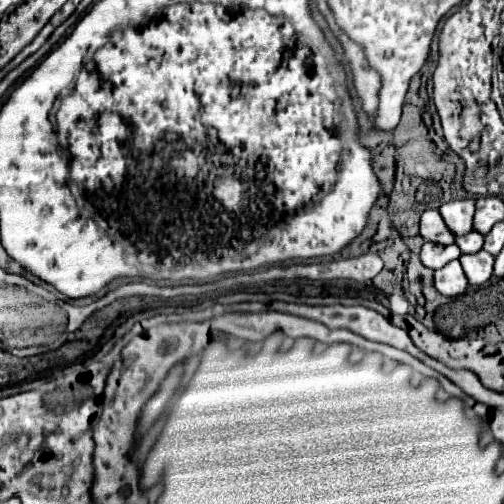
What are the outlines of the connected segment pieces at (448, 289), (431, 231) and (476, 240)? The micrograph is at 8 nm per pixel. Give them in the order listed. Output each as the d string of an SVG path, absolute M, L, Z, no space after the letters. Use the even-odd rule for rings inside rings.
M459 261L447 263L443 269L435 271L435 289L445 297L457 297L465 291L467 277Z
M425 211L421 215L421 223L419 223L419 233L425 241L431 243L439 243L439 245L449 245L455 241L455 237L449 233L449 229L445 227L445 223L441 221L439 211Z
M471 231L465 237L457 237L455 243L461 249L461 253L477 253L483 249L483 235Z

